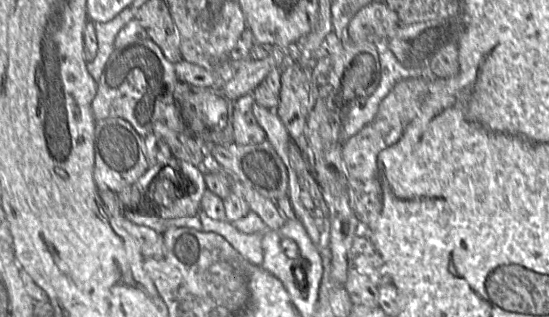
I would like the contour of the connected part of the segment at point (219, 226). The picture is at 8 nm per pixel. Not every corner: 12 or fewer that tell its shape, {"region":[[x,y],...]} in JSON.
{"region":[[199,212],[202,231],[226,239],[256,266],[263,262],[265,233],[246,234],[232,222],[214,220]]}

